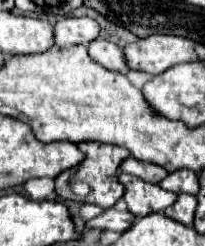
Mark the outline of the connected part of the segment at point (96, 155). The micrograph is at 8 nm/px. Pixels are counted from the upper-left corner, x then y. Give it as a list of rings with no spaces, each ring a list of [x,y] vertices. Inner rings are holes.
[[[81,142],[79,144],[79,150],[85,152],[85,160],[73,168],[73,170],[65,170],[63,174],[59,174],[55,178],[55,192],[63,198],[63,200],[73,200],[73,192],[69,188],[71,184],[71,176],[73,178],[81,178],[85,180],[89,186],[91,186],[91,192],[87,196],[87,202],[89,204],[97,204],[101,208],[111,208],[117,204],[117,200],[123,196],[123,186],[121,182],[117,180],[117,172],[119,172],[119,166],[123,160],[127,160],[131,154],[129,150],[121,148],[121,146],[111,146],[111,144],[101,144],[101,142]]]

